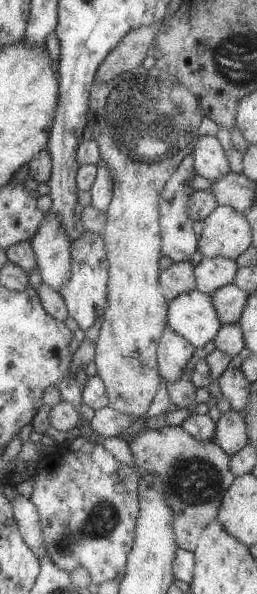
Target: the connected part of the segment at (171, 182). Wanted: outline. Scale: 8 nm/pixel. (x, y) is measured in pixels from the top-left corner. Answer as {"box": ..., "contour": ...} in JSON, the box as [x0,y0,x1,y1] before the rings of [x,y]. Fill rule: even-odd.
{"box":[159,153,197,263],"contour":[[[189,153],[179,163],[179,166],[172,172],[169,180],[165,181],[162,191],[160,192],[159,203],[159,236],[160,251],[163,256],[170,258],[173,263],[189,261],[189,258],[197,248],[196,236],[192,227],[192,220],[188,217],[187,205],[188,198],[193,190],[190,180],[196,172],[192,165],[192,154]]]}

